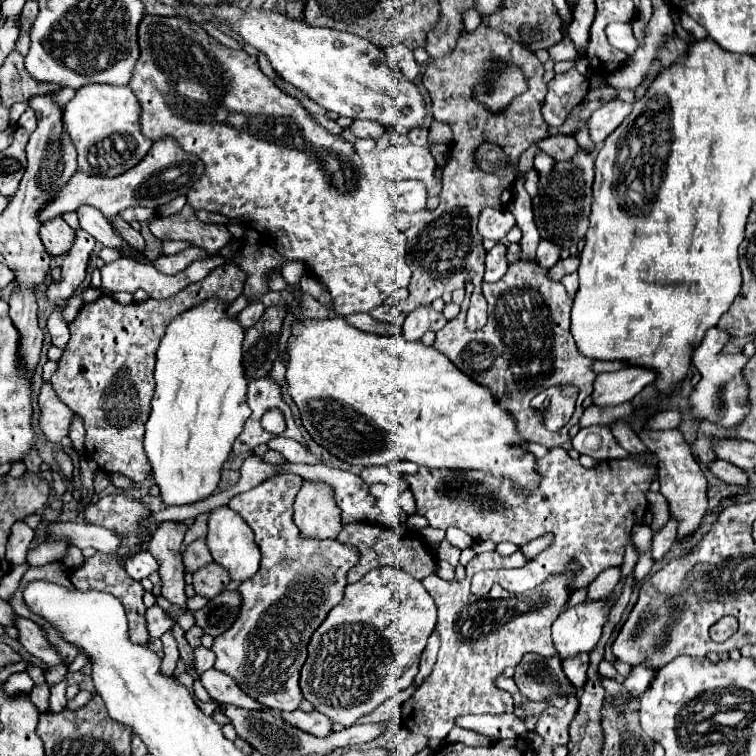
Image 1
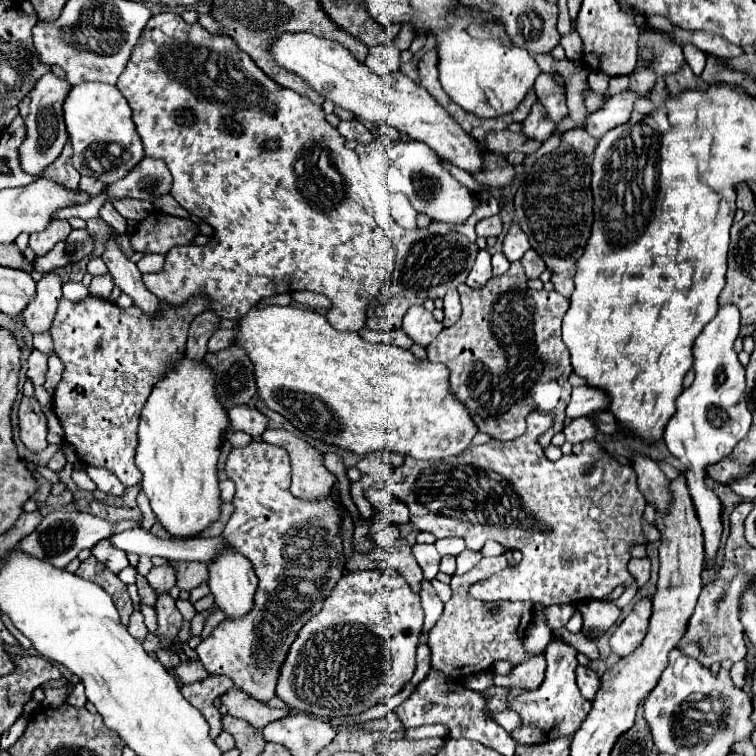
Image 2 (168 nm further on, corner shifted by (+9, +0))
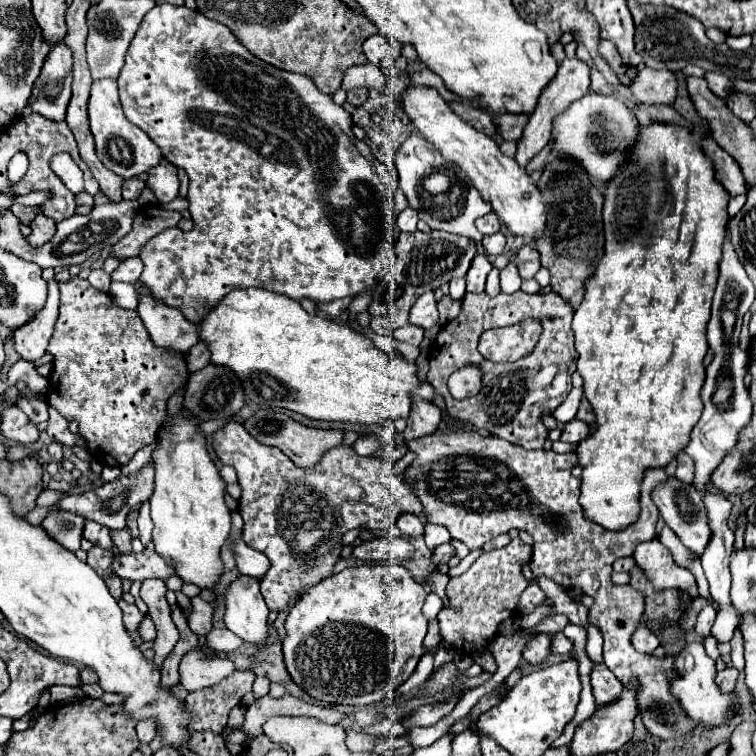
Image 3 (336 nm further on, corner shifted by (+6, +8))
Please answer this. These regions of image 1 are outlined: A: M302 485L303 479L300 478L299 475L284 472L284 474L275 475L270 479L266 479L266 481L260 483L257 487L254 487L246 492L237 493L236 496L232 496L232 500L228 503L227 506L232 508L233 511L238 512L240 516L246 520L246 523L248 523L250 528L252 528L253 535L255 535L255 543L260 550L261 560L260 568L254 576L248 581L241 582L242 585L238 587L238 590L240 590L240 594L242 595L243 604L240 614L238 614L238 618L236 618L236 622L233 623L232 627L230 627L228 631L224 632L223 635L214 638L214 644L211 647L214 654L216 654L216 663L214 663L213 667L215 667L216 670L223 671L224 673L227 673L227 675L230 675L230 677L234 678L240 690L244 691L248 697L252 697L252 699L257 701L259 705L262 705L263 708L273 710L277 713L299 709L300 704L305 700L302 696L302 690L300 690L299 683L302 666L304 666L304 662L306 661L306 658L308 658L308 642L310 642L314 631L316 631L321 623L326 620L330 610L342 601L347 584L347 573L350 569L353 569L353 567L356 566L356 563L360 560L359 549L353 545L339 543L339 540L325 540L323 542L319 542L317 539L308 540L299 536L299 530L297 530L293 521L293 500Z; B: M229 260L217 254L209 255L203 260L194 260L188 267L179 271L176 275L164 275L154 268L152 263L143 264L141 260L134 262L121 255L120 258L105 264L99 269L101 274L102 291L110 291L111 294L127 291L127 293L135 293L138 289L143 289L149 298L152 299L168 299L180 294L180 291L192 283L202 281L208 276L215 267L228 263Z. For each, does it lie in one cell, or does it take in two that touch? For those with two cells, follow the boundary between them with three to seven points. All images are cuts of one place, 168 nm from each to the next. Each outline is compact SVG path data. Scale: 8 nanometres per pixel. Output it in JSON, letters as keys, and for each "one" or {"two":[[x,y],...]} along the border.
{"A":"one","B":"one"}

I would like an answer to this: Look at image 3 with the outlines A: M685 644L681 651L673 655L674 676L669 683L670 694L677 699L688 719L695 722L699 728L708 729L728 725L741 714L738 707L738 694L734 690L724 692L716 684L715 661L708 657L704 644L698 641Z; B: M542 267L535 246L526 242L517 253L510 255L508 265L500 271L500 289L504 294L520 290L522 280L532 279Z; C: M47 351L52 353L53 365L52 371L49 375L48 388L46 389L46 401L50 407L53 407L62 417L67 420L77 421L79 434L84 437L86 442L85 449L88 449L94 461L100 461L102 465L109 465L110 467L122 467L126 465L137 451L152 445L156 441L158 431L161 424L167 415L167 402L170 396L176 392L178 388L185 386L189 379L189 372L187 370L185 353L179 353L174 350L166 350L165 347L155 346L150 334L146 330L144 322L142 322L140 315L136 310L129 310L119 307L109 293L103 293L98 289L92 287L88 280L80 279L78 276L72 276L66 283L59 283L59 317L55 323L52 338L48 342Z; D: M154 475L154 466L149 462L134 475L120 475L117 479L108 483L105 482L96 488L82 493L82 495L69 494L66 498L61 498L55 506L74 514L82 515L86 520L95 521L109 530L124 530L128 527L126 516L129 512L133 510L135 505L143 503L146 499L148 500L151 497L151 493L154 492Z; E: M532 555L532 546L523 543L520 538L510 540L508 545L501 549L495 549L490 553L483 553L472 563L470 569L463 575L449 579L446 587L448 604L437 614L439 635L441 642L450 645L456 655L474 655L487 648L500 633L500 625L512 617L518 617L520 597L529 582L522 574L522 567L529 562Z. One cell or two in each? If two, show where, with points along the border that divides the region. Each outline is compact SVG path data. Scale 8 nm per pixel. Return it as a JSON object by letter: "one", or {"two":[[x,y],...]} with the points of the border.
{"A":"one","B":{"two":[[517,253],[514,256],[514,263],[519,275],[523,279]]},"C":"one","D":"one","E":"one"}

